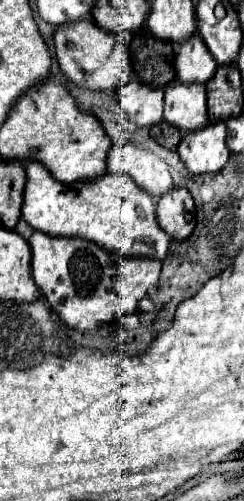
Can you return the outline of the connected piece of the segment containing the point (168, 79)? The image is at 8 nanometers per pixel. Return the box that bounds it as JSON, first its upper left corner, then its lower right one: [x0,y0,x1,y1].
[130,27,176,89]

